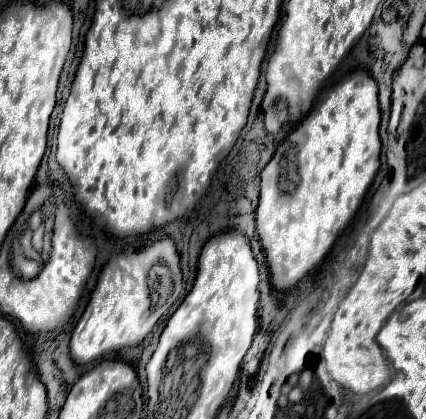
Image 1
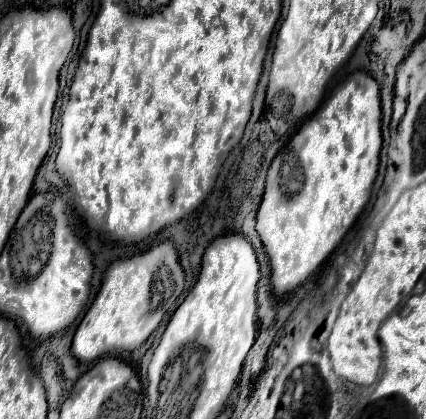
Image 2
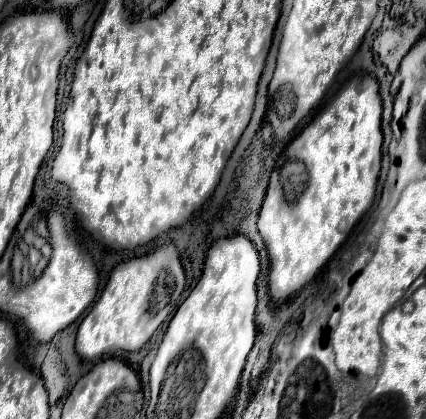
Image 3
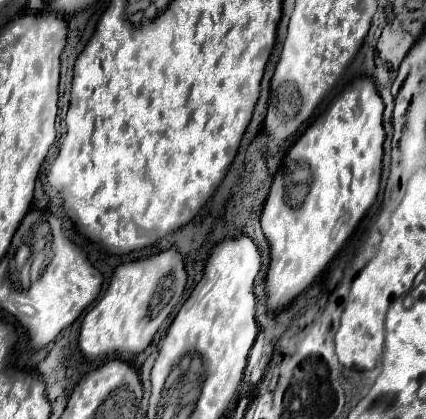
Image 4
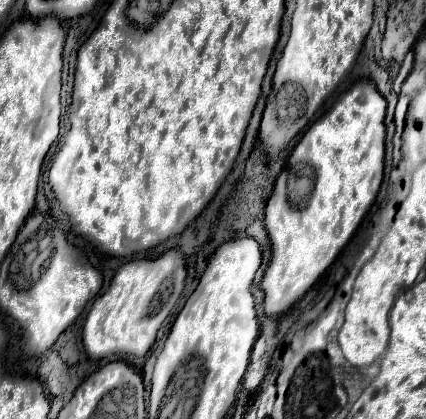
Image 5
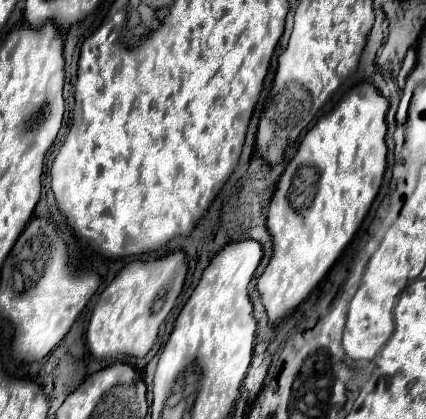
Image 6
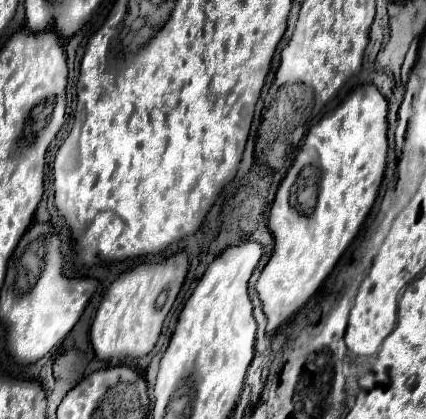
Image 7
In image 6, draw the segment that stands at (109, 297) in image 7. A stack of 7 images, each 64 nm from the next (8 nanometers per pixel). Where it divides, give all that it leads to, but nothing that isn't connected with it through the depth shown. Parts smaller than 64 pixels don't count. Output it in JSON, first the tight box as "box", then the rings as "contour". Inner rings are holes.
{"box":[86,252,186,360],"contour":[[[174,252],[170,256],[164,256],[160,260],[152,262],[130,262],[126,264],[118,276],[110,282],[110,286],[100,294],[96,308],[92,312],[88,330],[86,330],[86,342],[98,360],[104,358],[114,358],[118,354],[128,354],[128,356],[146,356],[150,348],[154,346],[158,338],[158,328],[166,318],[166,310],[154,312],[154,300],[158,298],[158,292],[178,274],[178,268],[186,266],[186,256],[184,252]]]}

